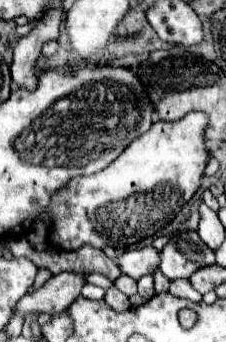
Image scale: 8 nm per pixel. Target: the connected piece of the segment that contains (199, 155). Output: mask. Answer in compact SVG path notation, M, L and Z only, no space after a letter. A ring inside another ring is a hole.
M191 112L177 122L153 122L151 128L135 138L107 168L91 176L71 178L49 200L47 210L53 218L49 234L51 246L67 252L79 250L85 244L127 250L155 236L175 218L201 184L209 160L203 144L203 126L207 126L203 112ZM143 192L147 192L147 200L125 200Z

